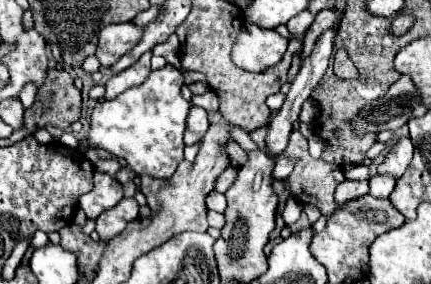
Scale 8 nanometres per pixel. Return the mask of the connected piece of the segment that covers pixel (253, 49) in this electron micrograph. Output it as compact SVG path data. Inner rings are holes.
M245 22L233 44L231 60L247 72L265 72L281 60L285 48L287 38L279 36L275 30Z

